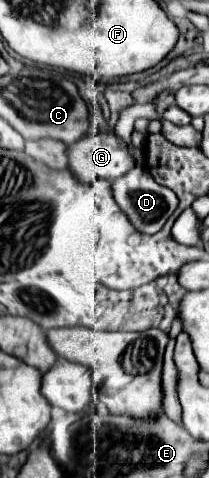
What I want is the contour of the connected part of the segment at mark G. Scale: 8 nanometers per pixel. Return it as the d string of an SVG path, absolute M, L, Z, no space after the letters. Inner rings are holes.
M96 132L68 146L68 170L84 184L94 178L114 180L134 166L126 144L110 132Z

